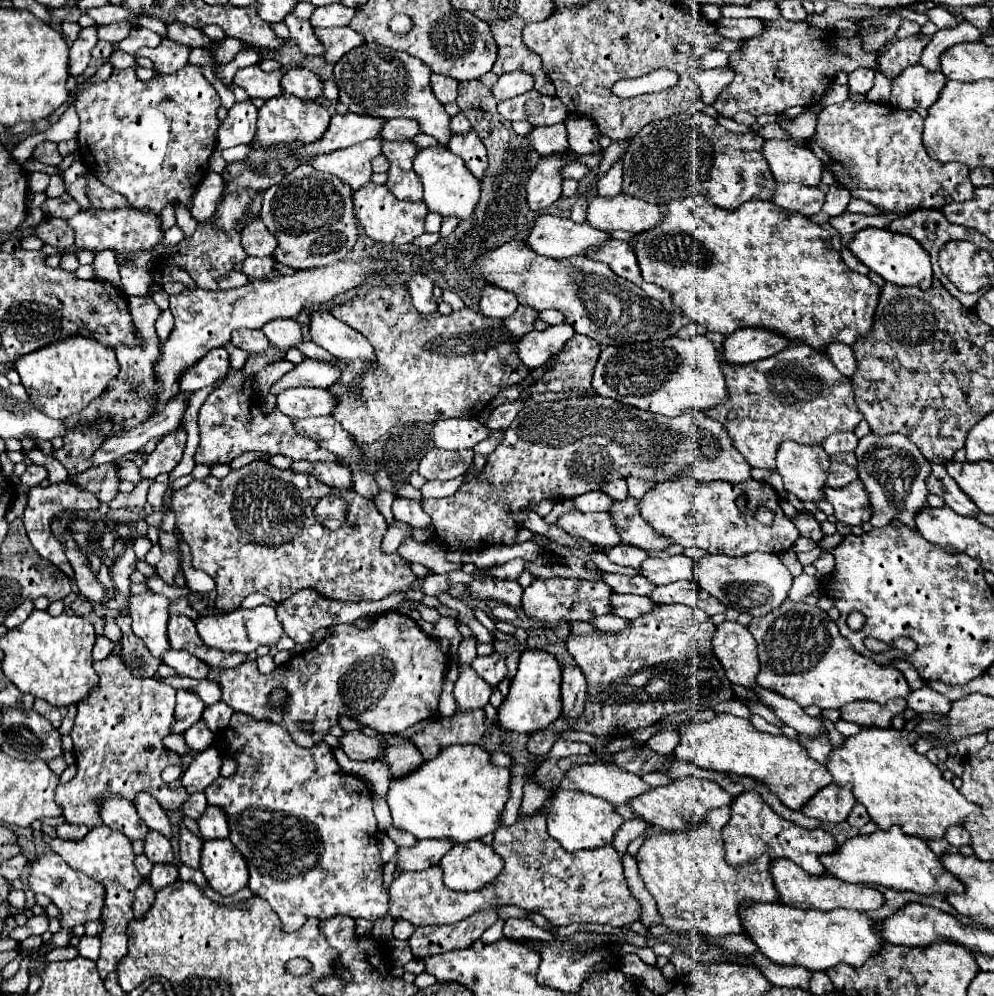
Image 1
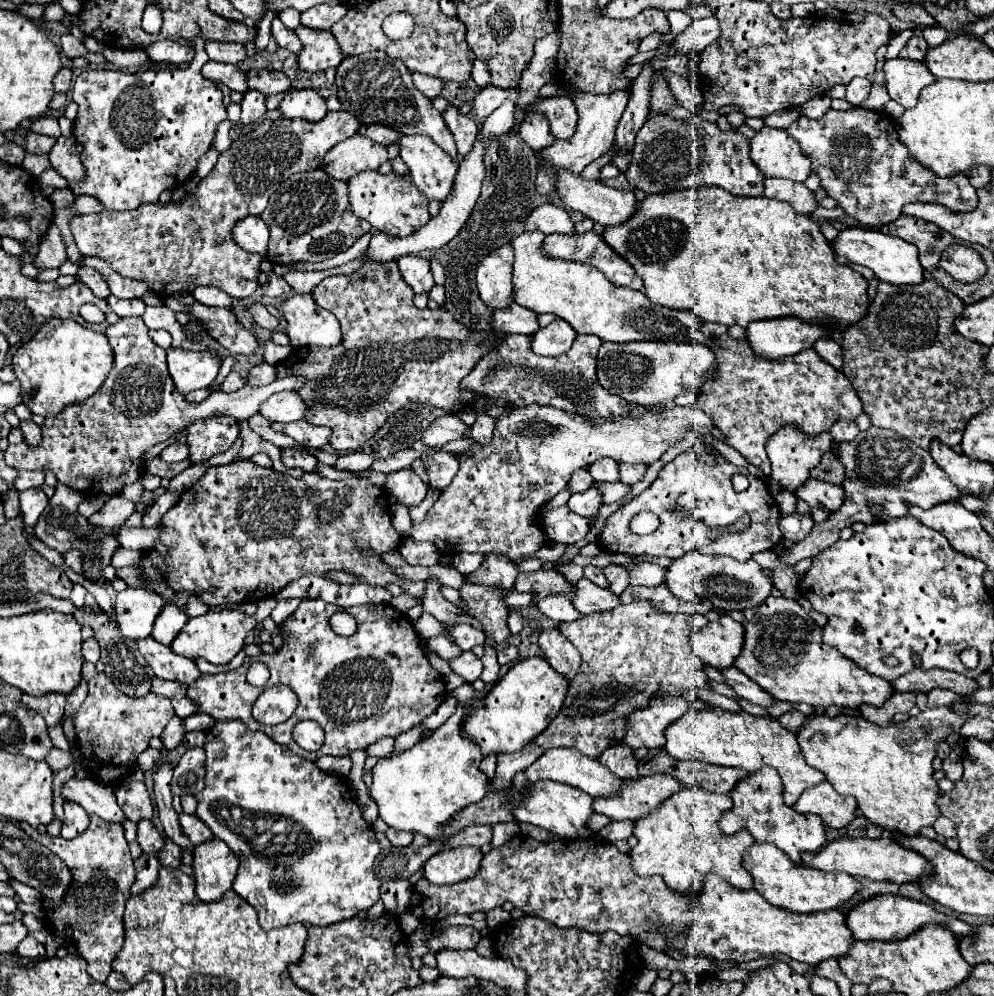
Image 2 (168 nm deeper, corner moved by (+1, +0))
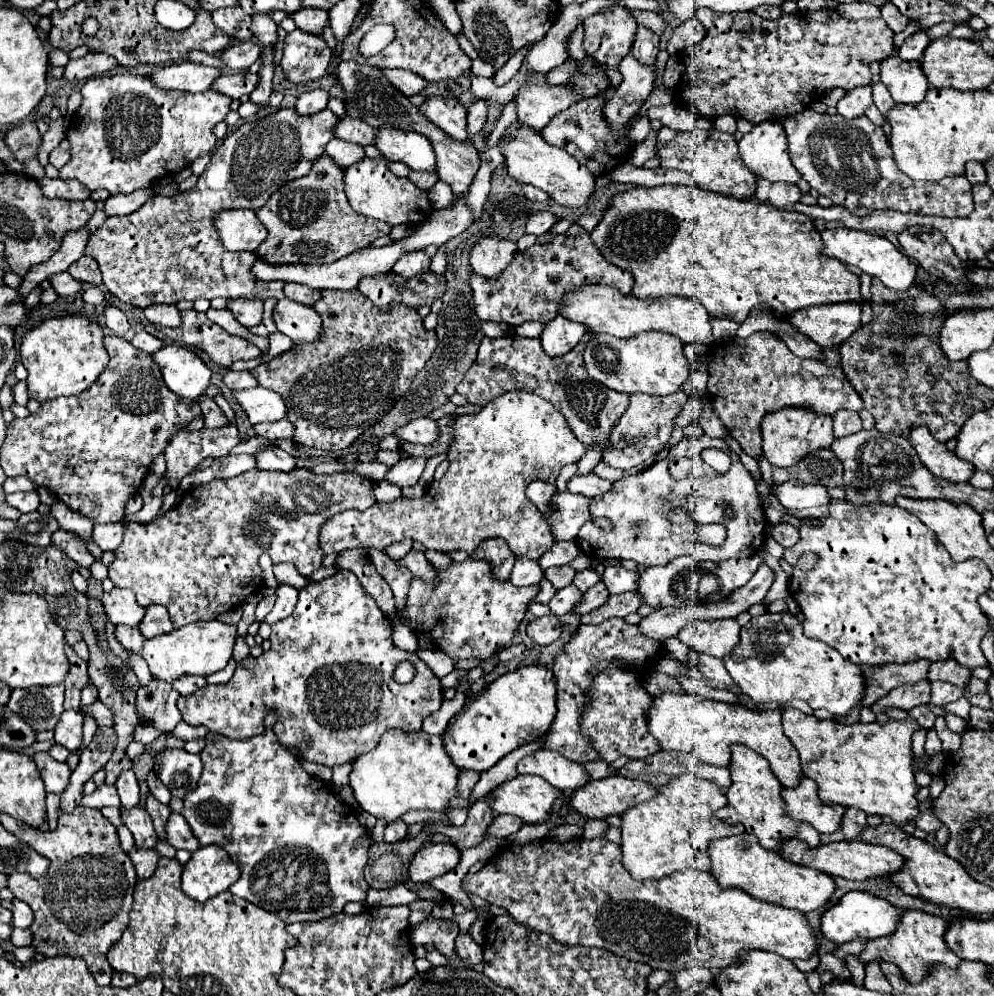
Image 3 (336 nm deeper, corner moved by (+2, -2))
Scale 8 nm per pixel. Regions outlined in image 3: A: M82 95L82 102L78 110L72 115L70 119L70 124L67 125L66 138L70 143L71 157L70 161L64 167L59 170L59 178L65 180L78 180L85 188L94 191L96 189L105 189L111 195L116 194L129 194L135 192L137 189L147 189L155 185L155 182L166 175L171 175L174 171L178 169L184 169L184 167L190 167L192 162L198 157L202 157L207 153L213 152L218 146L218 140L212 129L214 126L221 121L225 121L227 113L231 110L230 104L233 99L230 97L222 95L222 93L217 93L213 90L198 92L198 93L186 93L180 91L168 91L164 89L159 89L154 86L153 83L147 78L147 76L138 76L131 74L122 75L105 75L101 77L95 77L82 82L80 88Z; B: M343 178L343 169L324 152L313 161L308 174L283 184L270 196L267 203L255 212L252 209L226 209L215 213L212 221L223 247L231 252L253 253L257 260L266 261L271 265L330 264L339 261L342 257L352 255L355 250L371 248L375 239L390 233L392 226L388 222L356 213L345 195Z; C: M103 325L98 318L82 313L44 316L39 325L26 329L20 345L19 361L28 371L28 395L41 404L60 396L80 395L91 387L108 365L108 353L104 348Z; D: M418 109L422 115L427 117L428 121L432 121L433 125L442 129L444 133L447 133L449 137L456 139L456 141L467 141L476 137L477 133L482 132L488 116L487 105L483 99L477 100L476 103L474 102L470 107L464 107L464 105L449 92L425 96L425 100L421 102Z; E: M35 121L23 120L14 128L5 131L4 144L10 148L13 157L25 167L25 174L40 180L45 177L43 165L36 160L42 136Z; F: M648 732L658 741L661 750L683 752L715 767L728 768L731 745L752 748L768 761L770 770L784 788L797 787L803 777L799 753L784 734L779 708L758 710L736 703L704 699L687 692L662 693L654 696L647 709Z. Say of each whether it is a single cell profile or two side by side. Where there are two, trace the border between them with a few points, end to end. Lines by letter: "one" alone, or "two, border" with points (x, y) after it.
A: one
B: two, border (255, 212), (257, 219), (266, 229), (266, 236), (253, 252)
C: one
D: two, border (467, 107), (465, 128), (468, 139)
E: one
F: one

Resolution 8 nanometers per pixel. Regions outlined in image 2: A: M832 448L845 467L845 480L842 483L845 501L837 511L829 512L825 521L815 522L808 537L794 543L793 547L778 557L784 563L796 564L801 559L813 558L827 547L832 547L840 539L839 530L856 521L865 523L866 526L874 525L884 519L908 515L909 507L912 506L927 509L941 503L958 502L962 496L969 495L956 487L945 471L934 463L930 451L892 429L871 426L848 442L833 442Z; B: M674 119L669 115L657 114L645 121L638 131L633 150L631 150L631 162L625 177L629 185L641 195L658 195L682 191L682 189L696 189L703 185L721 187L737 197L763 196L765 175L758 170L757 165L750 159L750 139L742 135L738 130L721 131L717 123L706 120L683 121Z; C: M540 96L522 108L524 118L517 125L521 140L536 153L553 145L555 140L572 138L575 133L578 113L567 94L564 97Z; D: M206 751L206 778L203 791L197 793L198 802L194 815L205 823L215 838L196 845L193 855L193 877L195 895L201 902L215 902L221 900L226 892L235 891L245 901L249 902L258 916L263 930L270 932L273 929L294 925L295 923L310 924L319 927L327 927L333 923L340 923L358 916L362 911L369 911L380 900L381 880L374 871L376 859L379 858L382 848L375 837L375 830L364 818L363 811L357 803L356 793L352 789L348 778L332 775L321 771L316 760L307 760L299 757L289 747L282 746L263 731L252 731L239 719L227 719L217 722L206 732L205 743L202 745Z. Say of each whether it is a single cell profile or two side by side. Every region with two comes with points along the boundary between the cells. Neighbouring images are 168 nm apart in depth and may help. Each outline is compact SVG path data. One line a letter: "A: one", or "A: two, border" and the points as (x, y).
A: one
B: one
C: two, border (524, 115), (531, 111), (539, 112), (547, 120), (549, 129), (555, 139)
D: two, border (215, 838), (220, 838), (239, 862), (232, 882), (232, 889)

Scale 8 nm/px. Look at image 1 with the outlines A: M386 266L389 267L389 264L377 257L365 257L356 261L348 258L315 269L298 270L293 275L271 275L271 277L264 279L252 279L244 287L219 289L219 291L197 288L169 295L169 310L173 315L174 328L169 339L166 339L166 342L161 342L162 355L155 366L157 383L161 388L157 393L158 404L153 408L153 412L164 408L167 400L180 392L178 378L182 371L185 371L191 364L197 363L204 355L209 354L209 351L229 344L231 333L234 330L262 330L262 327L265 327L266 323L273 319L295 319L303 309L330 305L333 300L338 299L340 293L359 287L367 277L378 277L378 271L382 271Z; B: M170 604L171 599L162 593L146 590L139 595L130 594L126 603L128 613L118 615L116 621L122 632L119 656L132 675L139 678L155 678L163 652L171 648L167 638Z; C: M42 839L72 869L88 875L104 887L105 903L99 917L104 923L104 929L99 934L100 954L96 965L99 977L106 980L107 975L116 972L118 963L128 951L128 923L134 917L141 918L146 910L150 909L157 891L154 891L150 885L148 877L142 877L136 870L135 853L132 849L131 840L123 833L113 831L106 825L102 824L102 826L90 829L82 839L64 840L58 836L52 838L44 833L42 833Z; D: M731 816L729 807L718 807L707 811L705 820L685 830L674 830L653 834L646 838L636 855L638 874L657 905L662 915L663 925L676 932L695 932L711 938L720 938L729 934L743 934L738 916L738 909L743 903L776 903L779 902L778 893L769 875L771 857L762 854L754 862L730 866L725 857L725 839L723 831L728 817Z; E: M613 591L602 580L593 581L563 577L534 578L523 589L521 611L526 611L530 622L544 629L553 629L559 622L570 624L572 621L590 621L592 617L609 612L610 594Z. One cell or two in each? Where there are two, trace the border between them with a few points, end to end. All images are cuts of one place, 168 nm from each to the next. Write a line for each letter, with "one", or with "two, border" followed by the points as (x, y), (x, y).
A: one
B: two, border (128, 613), (131, 631), (159, 659)
C: two, border (143, 877), (134, 891), (134, 898), (131, 903), (131, 911), (134, 916)
D: one
E: one

